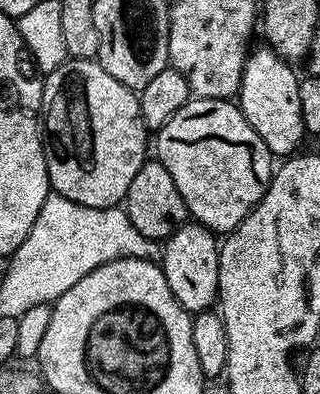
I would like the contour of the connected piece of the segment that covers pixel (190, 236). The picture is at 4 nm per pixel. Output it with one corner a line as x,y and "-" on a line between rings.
197,223
181,225
162,245
164,279
168,279
168,287
172,295
182,304
187,313
207,312
210,304
218,301
218,250
220,241
211,230

